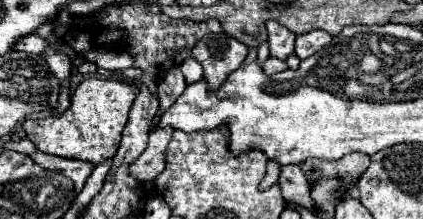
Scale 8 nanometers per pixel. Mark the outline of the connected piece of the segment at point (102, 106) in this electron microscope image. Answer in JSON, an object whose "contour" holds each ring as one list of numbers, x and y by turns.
{"contour":[[90,77,82,81,78,89,72,93,70,109,66,113,58,117,24,121,22,129,26,131,26,137,44,153,66,157,66,159,82,159,98,165,116,155,124,125,128,121,130,107,138,91,140,91,138,85]]}

